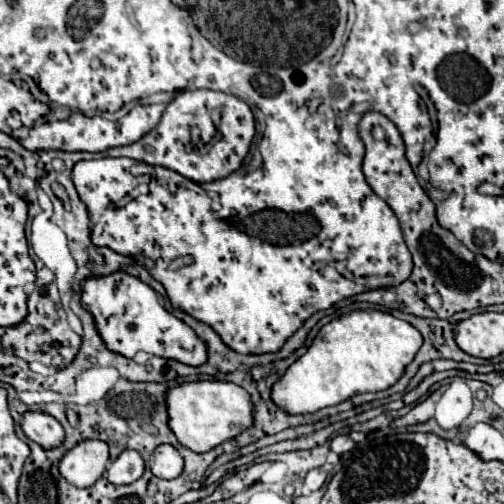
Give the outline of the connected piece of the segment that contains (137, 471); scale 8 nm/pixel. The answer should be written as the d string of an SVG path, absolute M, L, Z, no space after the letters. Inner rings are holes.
M137 450L121 452L107 468L107 480L113 484L131 484L135 482L145 470L143 458Z

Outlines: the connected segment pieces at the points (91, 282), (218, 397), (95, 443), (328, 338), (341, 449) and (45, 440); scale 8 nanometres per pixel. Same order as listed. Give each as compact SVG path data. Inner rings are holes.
M115 272L103 278L87 278L87 282L83 282L81 302L89 306L95 326L109 350L115 350L127 358L133 358L139 350L145 350L187 366L201 366L207 362L207 344L195 334L193 328L169 314L159 304L155 290L139 282L135 276Z
M187 382L167 392L169 426L177 440L193 452L209 452L253 426L255 406L251 394L233 382Z
M83 440L61 460L61 474L77 488L93 486L105 472L109 448L101 440Z
M357 310L331 320L315 336L309 350L287 368L271 398L289 414L309 414L337 406L355 394L379 392L393 386L413 362L423 338L415 326L379 310Z
M335 436L331 440L331 450L339 456L353 450L355 446L355 442L349 436Z
M25 412L21 428L29 440L39 444L43 450L51 450L63 444L65 432L63 426L43 412Z

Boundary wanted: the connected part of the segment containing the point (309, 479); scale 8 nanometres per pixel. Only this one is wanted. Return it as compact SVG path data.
M315 468L315 470L307 472L307 476L305 476L305 480L303 480L303 486L305 486L305 490L309 490L309 492L319 490L319 488L325 484L325 478L327 478L327 472L321 470L321 468Z

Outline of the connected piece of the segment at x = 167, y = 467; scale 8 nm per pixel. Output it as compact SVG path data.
M161 444L157 446L151 462L151 472L157 478L173 480L183 472L183 458L181 454L171 446L171 444Z

